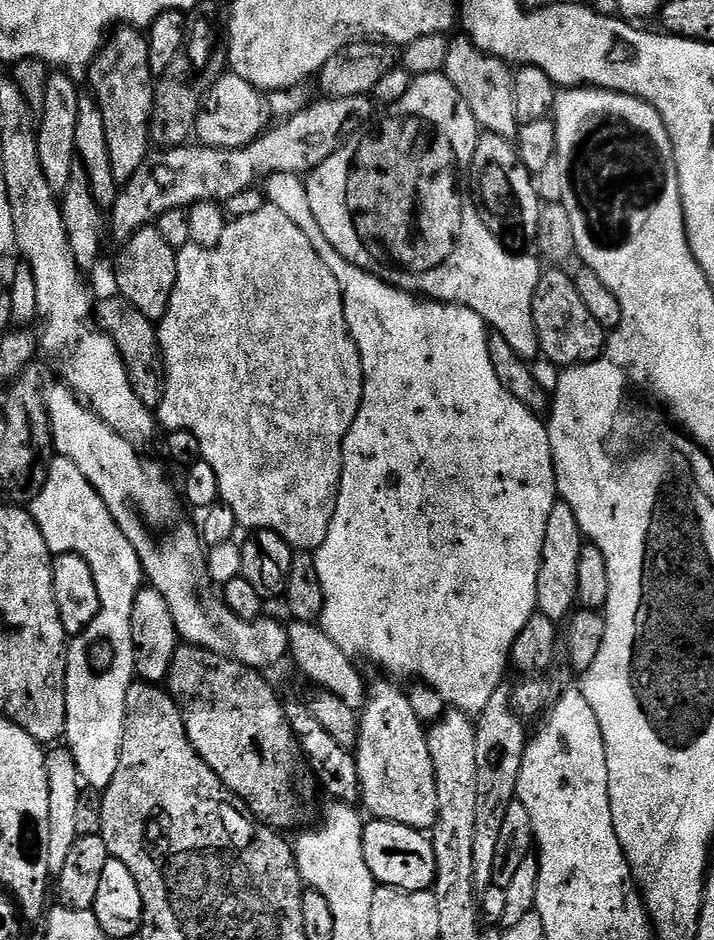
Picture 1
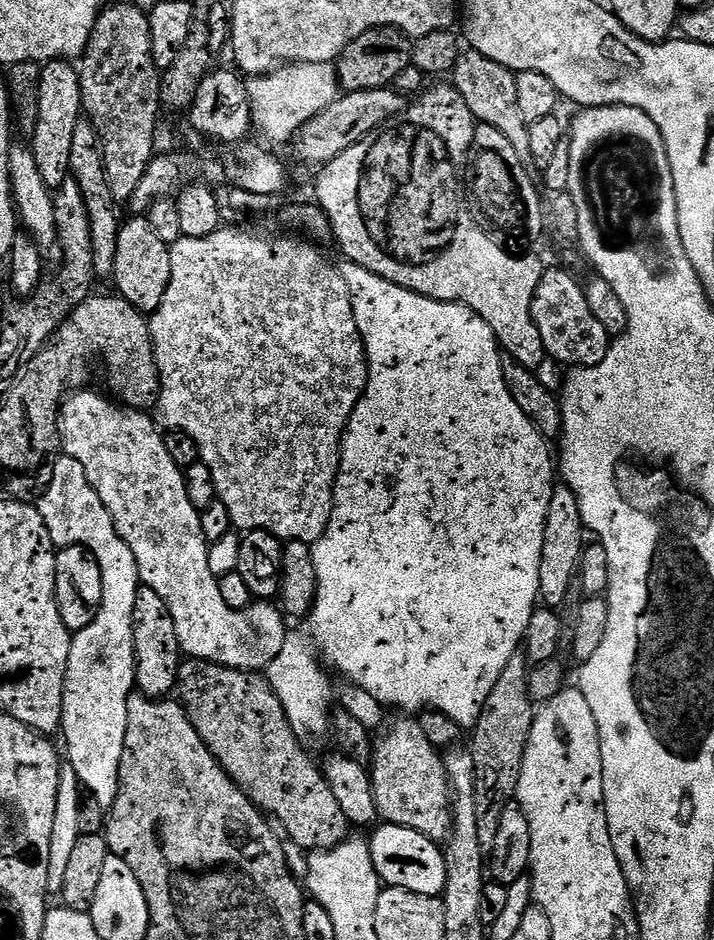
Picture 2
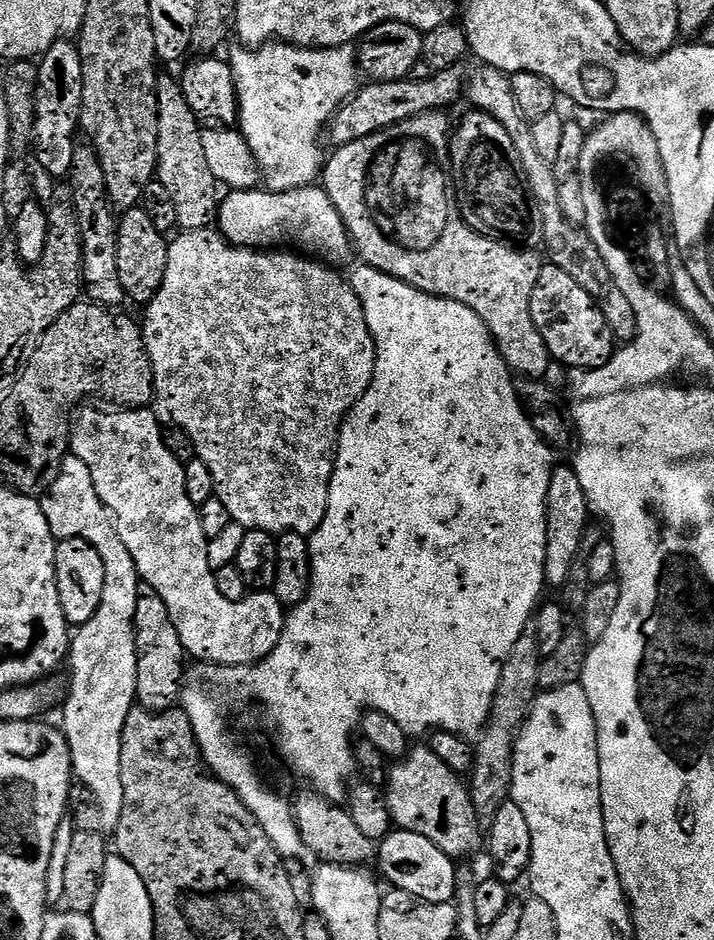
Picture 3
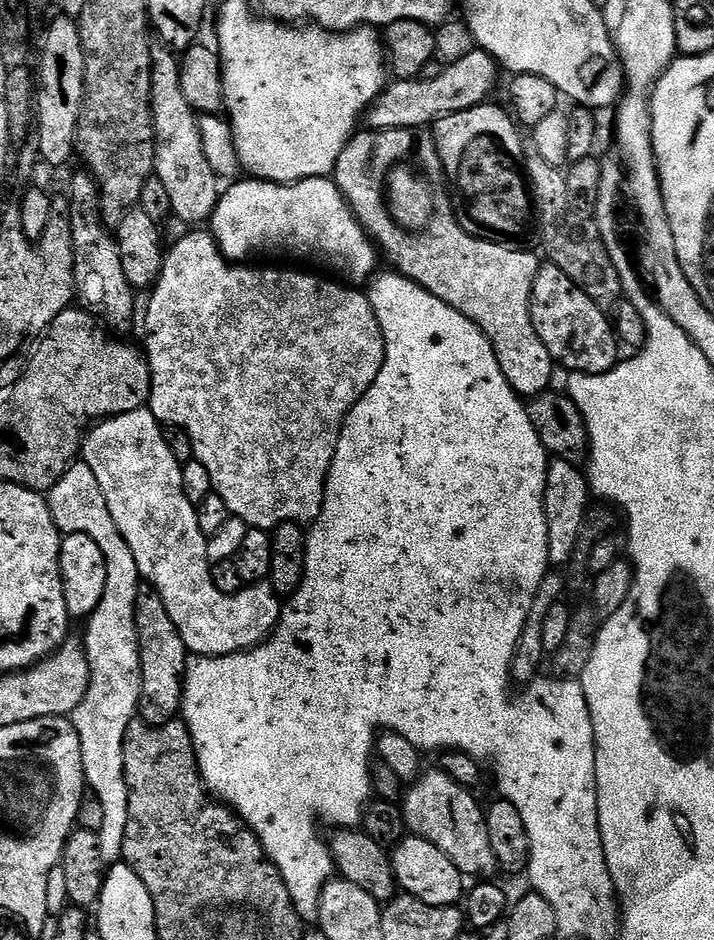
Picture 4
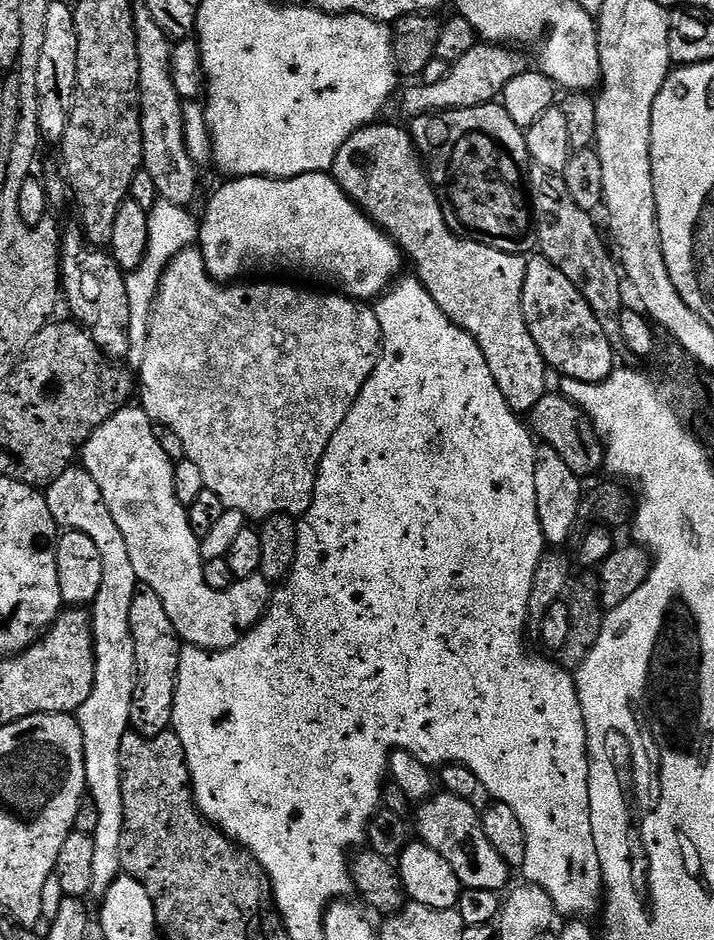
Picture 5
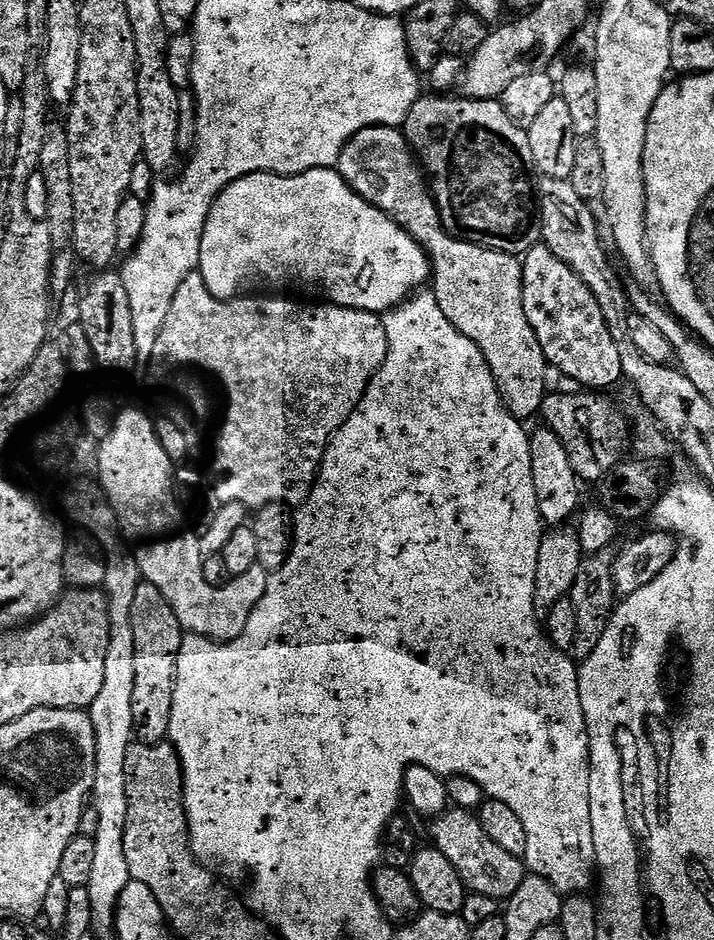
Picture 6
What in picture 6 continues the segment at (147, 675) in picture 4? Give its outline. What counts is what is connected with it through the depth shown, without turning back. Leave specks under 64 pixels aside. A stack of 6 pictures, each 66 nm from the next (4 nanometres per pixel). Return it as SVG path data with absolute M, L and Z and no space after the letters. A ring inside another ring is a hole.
M141 582L134 594L134 603L130 609L130 626L134 626L134 702L130 702L130 710L134 710L132 735L141 744L163 744L168 740L170 730L170 710L174 710L174 686L176 685L176 667L180 647L186 635L174 610L170 610L170 602L162 598L162 590L158 586Z

